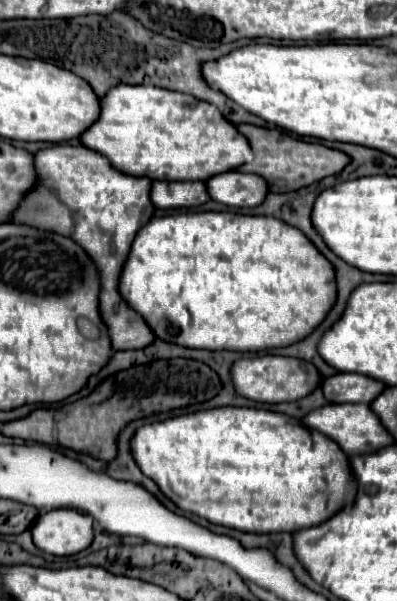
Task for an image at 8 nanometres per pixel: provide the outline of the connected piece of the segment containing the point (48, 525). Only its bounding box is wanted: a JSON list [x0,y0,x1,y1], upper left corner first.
[31,508,93,556]

